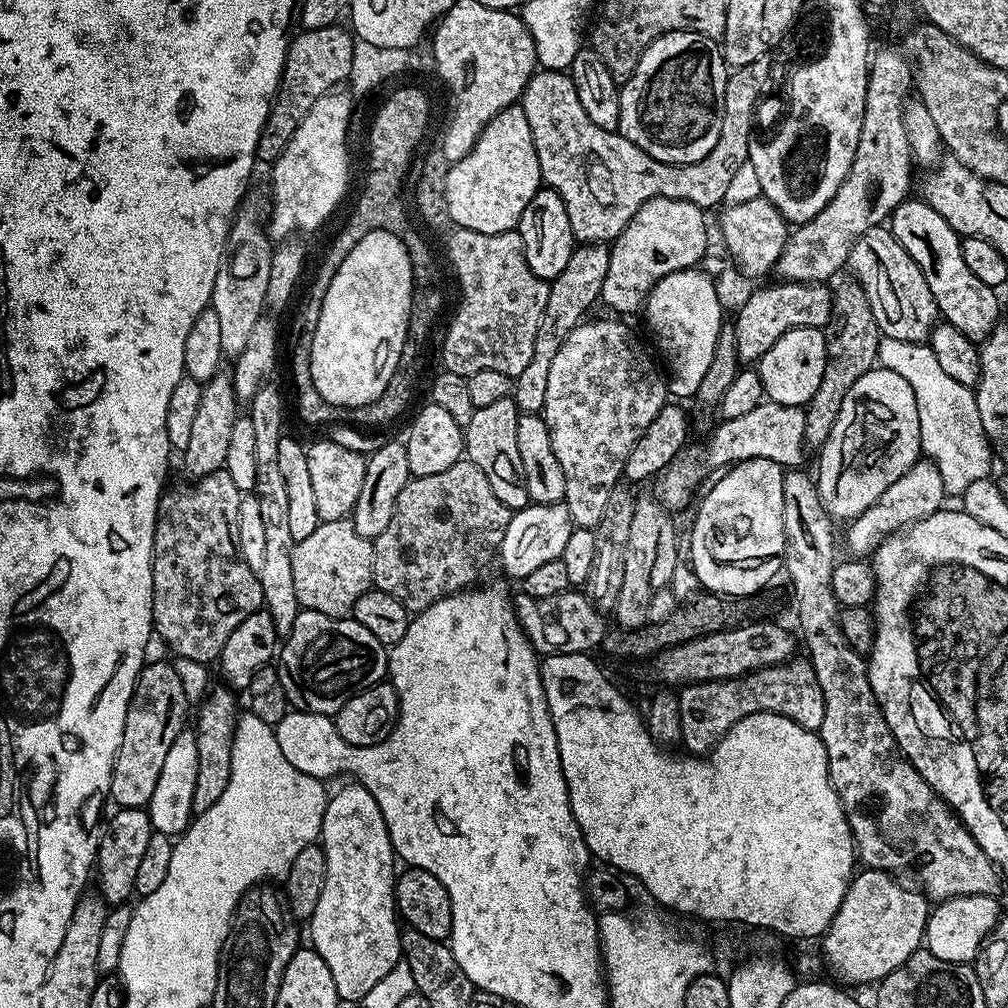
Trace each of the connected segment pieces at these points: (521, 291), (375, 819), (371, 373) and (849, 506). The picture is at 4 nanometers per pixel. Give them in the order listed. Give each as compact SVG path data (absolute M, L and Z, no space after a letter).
M456 228L446 242L456 280L460 283L460 305L444 336L444 349L440 352L444 359L443 371L463 378L478 374L478 370L498 370L513 378L522 374L534 354L534 338L538 334L538 322L542 322L546 310L549 281L538 278L538 274L530 270L519 231L478 234L478 230Z
M359 782L351 783L329 795L328 805L324 811L319 839L322 841L326 858L326 874L320 891L320 900L310 913L309 920L312 921L308 924L308 932L312 935L311 947L315 948L316 953L326 962L330 978L334 978L334 986L341 1001L360 1002L366 994L370 994L371 988L377 982L382 982L382 978L390 974L395 964L401 963L402 928L396 925L396 876L394 871L392 872L394 849L388 827L382 818L382 810L378 810L378 802L374 802L374 794L370 794L370 790L366 790Z
M385 228L366 234L366 238L346 254L342 266L338 266L338 274L334 274L330 282L330 290L326 290L326 298L322 298L318 330L314 330L314 342L310 346L311 387L319 399L334 406L357 408L374 402L374 398L386 390L386 382L394 378L394 370L400 365L402 346L408 341L408 323L416 291L410 254L402 238Z
M881 366L862 374L850 386L832 433L818 455L820 469L814 472L814 479L822 506L833 521L855 520L921 459L918 408L910 384Z

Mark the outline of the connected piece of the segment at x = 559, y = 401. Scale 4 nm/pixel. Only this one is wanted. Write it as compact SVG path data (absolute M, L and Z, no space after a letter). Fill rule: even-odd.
M612 318L616 320L592 320L589 319L587 322L578 325L573 332L566 338L566 342L562 342L562 350L558 350L558 354L554 354L554 362L550 362L550 375L548 380L546 381L546 402L544 403L544 411L542 413L544 421L546 422L546 426L550 430L550 446L554 446L554 455L558 457L558 466L562 466L562 474L566 478L566 494L564 495L564 499L562 503L570 510L570 518L572 519L573 525L577 528L590 528L595 530L598 526L598 522L602 522L602 513L606 511L606 502L610 502L610 490L614 490L617 484L621 483L623 474L624 474L624 464L628 461L628 455L630 454L630 450L634 450L634 446L638 442L638 438L642 438L642 434L646 434L646 426L650 426L650 422L654 422L654 417L658 415L658 410L662 410L666 401L669 399L670 393L668 391L668 386L666 383L665 373L662 371L660 373L660 368L656 365L657 357L653 355L651 356L648 353L648 348L643 344L642 341L639 340L638 337L635 336L634 333L631 332L630 329L627 328L626 325L623 324L623 319L620 318Z

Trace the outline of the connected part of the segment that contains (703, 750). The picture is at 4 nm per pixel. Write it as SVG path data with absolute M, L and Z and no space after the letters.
M793 658L787 664L778 664L775 668L765 668L759 673L760 693L756 704L744 700L743 679L713 682L711 684L690 684L681 687L678 692L680 702L680 740L692 754L708 754L719 744L734 725L744 716L749 716L757 709L777 712L790 718L798 726L819 733L824 717L824 695L822 686L814 674L807 659Z

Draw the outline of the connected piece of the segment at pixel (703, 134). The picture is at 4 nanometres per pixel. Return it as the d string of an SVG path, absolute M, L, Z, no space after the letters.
M667 32L659 36L644 51L634 74L620 90L620 126L619 133L634 146L646 150L650 158L667 164L689 164L698 162L714 150L722 134L722 114L726 98L726 82L730 75L729 65L724 63L721 45L700 32Z

